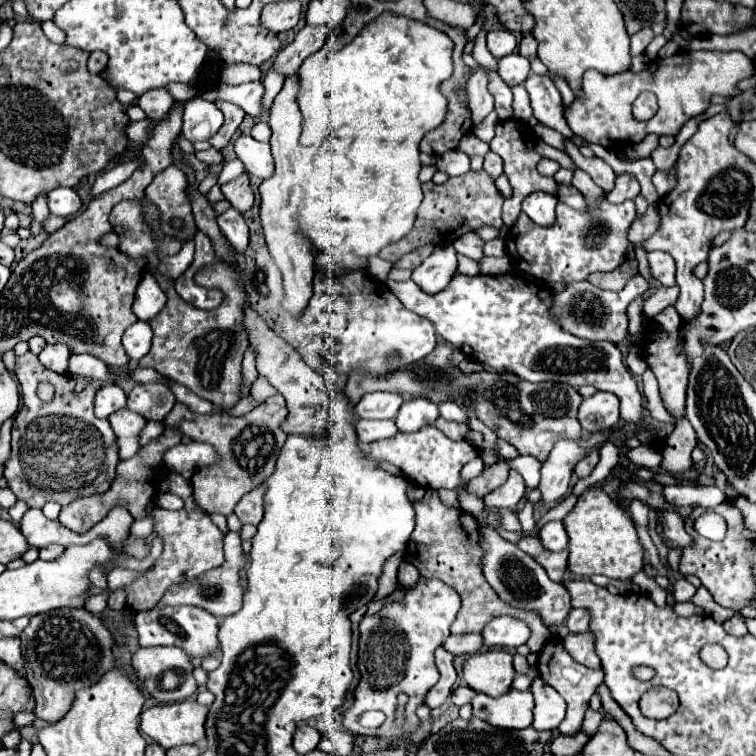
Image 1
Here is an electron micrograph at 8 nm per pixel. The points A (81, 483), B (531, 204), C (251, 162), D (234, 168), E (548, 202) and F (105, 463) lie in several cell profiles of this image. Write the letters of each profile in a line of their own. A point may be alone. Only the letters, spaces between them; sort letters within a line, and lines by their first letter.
A F
B E
C
D

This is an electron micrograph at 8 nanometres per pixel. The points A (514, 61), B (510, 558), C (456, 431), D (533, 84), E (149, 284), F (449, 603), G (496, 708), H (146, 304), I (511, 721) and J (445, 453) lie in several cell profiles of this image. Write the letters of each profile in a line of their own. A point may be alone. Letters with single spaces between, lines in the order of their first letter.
A
B
C
D
E H
F
G I
J

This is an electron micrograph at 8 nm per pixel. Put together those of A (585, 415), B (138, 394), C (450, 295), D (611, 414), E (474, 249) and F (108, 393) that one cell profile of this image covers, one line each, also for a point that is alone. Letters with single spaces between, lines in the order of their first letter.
A D
B
C
E
F

